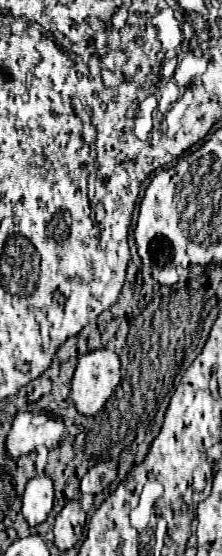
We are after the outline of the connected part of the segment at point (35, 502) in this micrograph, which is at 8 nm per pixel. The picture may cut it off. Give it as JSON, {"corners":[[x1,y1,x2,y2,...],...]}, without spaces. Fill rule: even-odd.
{"corners":[[42,474,32,478,26,484,24,496,22,496,22,514,30,526,38,526,48,518,48,512,52,510,54,502,54,486,52,480]]}

